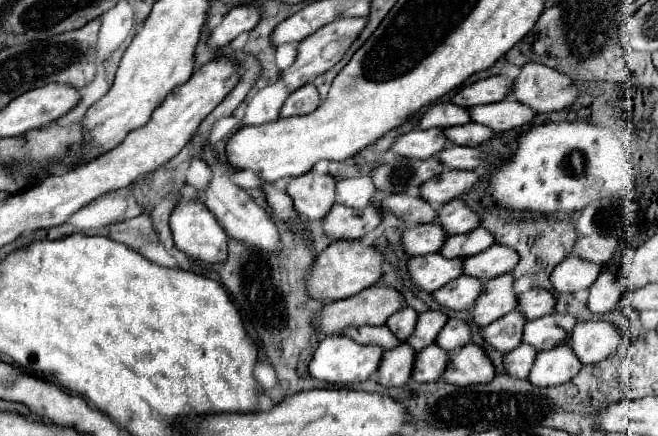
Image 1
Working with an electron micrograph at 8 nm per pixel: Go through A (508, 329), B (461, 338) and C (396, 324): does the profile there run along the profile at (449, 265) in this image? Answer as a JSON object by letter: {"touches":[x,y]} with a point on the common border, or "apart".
{"A":"apart","B":"apart","C":"apart"}

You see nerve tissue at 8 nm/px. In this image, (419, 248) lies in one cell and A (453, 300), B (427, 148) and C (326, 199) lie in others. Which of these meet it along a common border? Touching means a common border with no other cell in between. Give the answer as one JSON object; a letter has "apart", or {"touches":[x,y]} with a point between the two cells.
{"A":"apart","B":"apart","C":"apart"}

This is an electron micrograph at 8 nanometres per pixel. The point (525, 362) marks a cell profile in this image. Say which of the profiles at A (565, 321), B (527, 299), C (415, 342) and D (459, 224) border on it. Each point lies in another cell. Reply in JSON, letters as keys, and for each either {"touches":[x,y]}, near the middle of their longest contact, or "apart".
{"A":{"touches":[530,346]},"B":"apart","C":"apart","D":"apart"}

